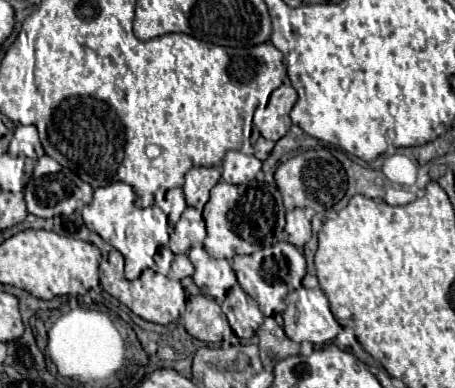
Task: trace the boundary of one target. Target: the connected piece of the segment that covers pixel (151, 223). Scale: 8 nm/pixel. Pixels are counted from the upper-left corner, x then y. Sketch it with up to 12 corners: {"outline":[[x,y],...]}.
{"outline":[[130,184],[96,188],[88,230],[124,256],[128,280],[156,268],[170,223]]}

